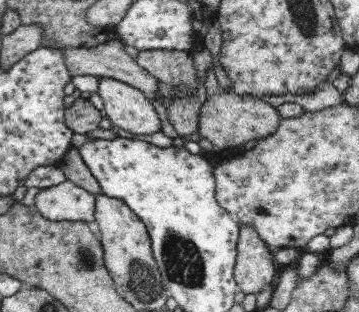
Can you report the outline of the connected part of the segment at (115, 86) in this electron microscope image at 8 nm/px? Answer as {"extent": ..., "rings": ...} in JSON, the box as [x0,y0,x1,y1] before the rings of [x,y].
{"extent":[99,78,163,136],"rings":[[[101,78],[99,92],[111,126],[139,136],[151,136],[163,130],[163,122],[150,101],[140,90],[125,82]]]}

